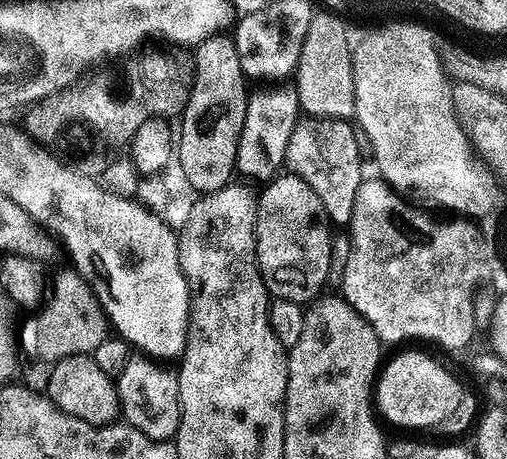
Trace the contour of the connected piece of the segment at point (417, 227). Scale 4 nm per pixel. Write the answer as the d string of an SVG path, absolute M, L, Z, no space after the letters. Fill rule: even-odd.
M367 177L356 192L356 204L348 227L352 256L344 268L341 297L378 333L383 343L402 342L405 338L423 338L446 350L462 350L476 337L474 329L474 296L483 285L490 262L486 238L473 221L458 216L454 222L433 226L398 191L381 177Z

